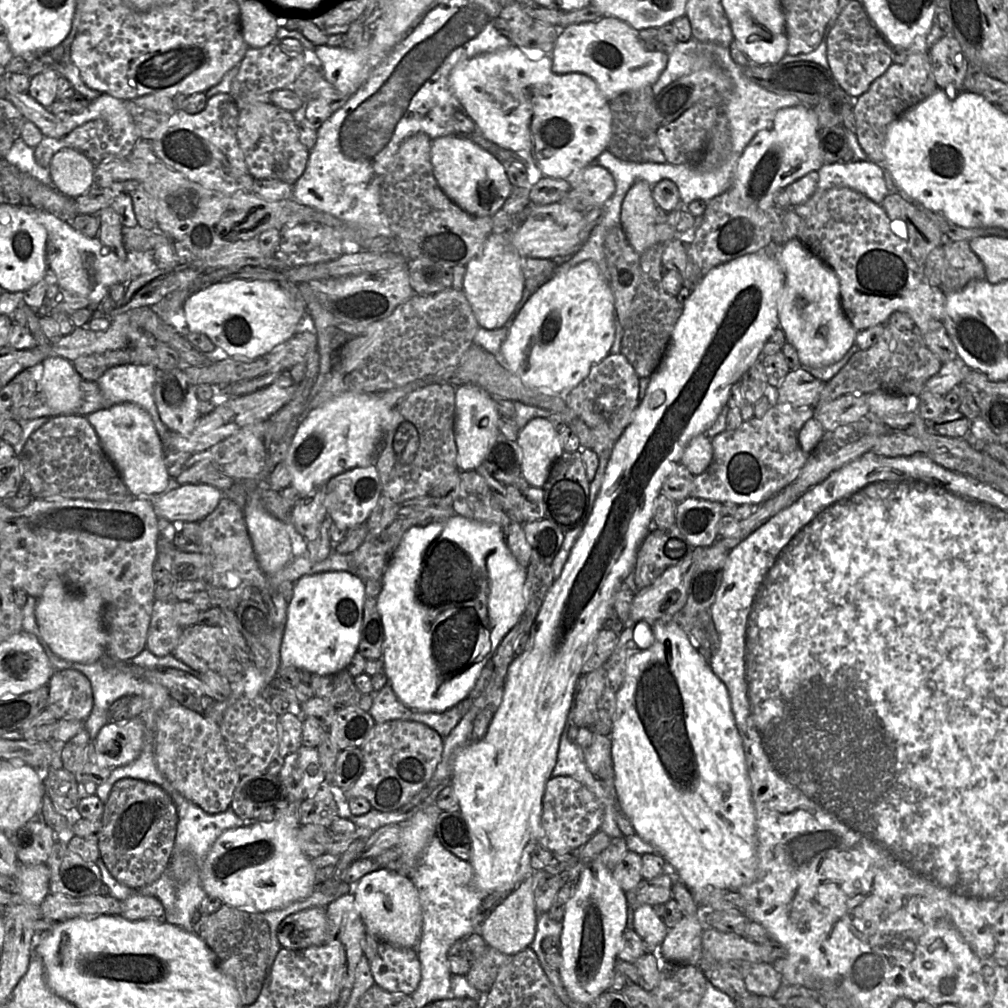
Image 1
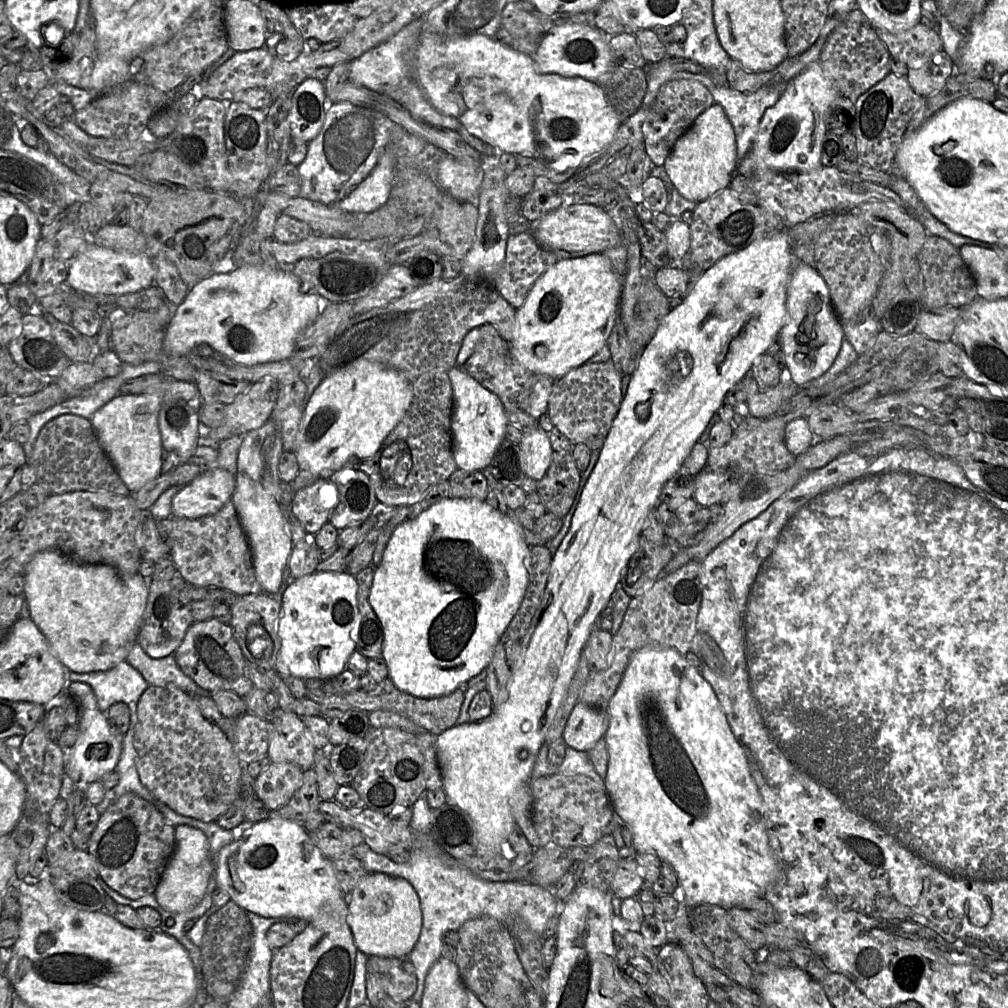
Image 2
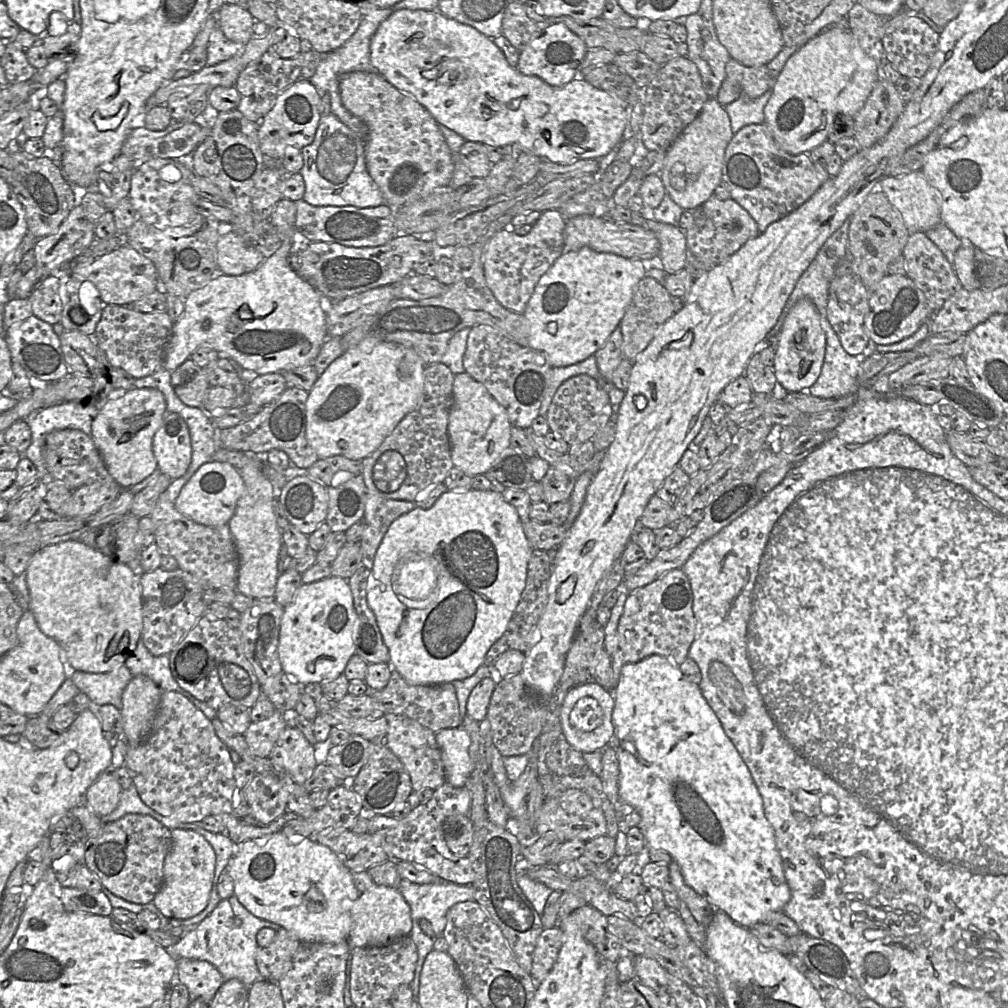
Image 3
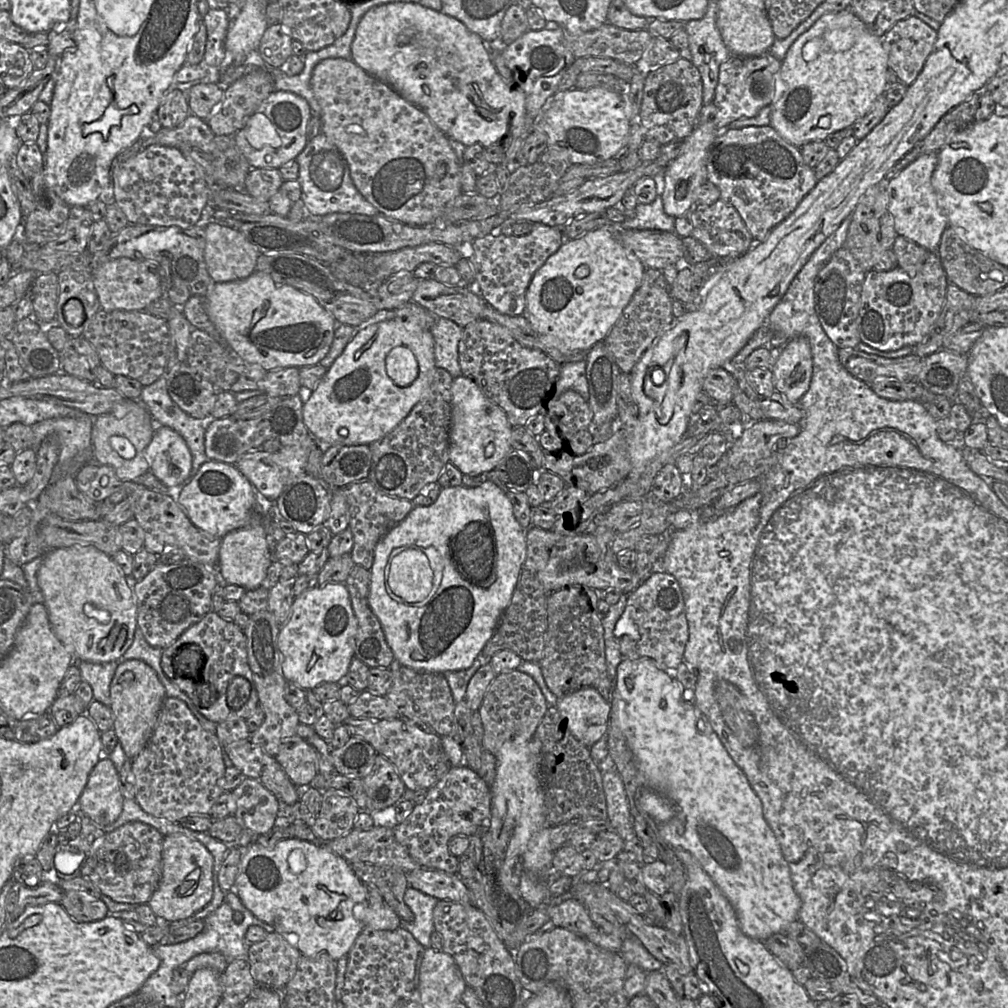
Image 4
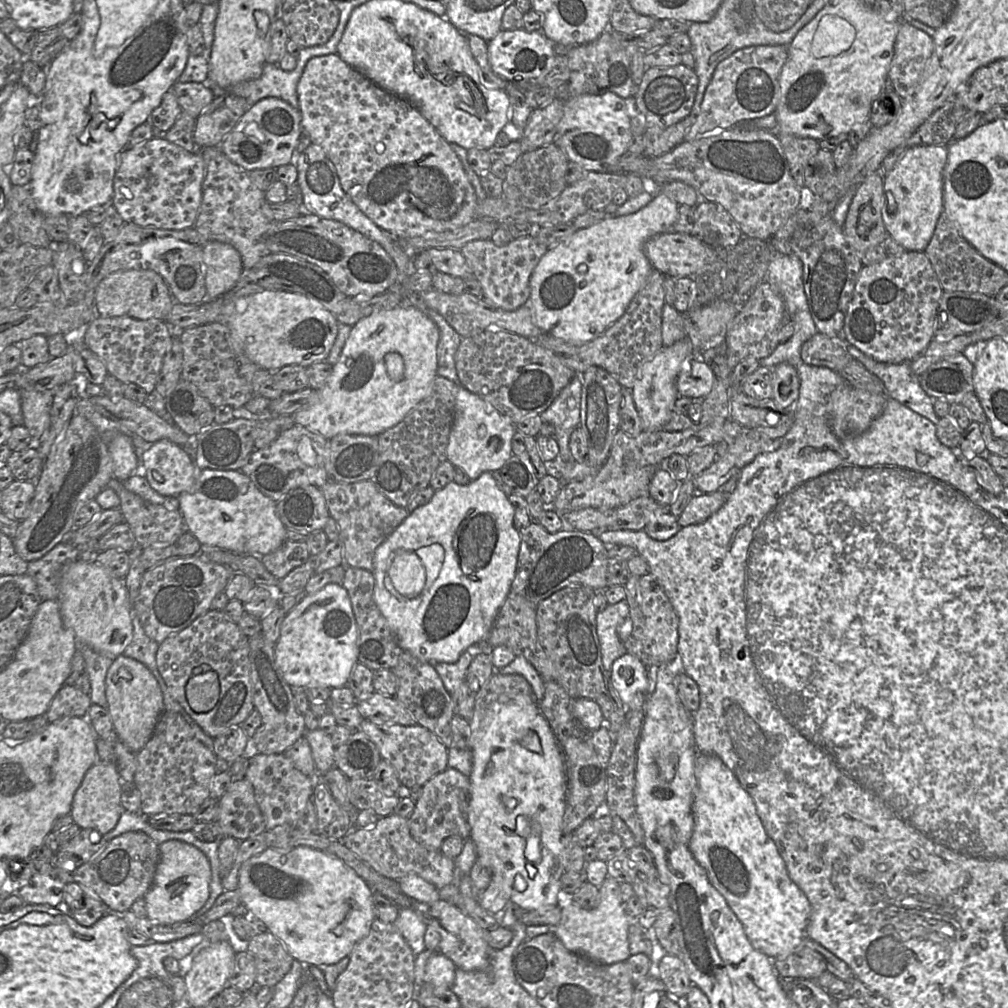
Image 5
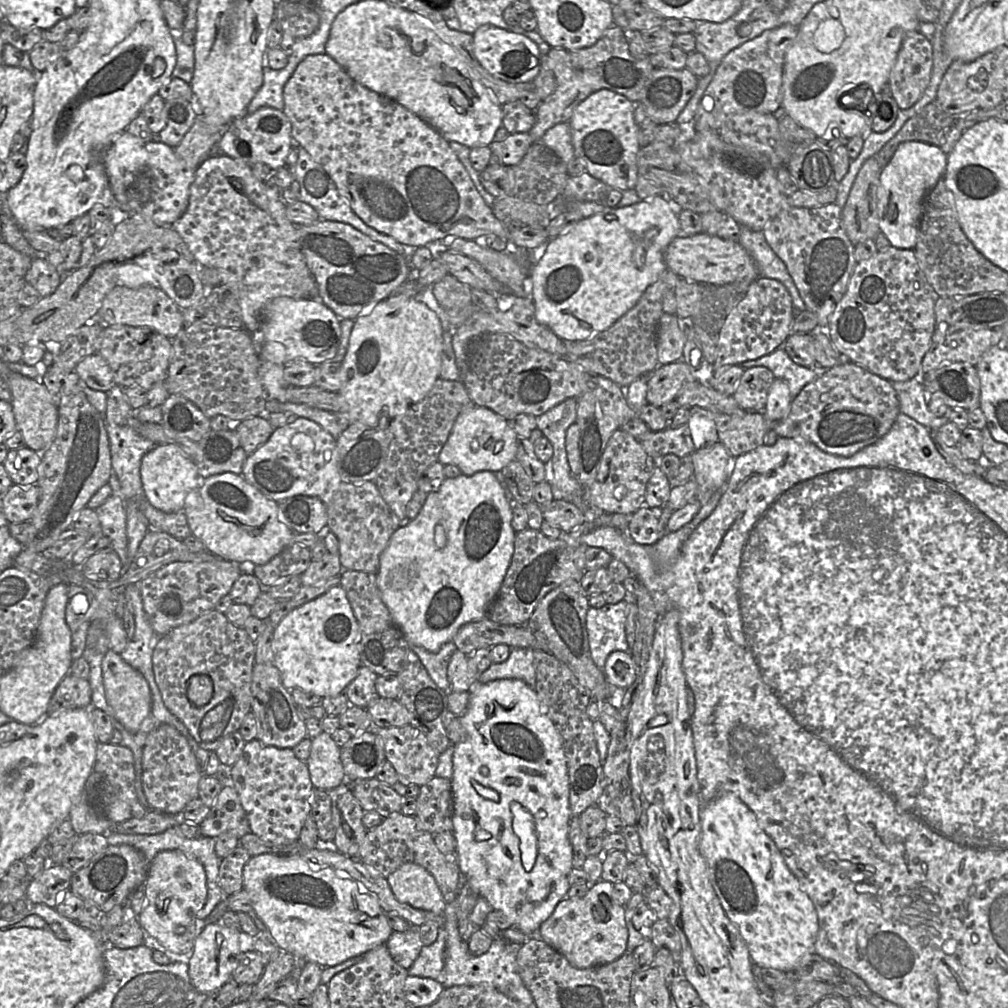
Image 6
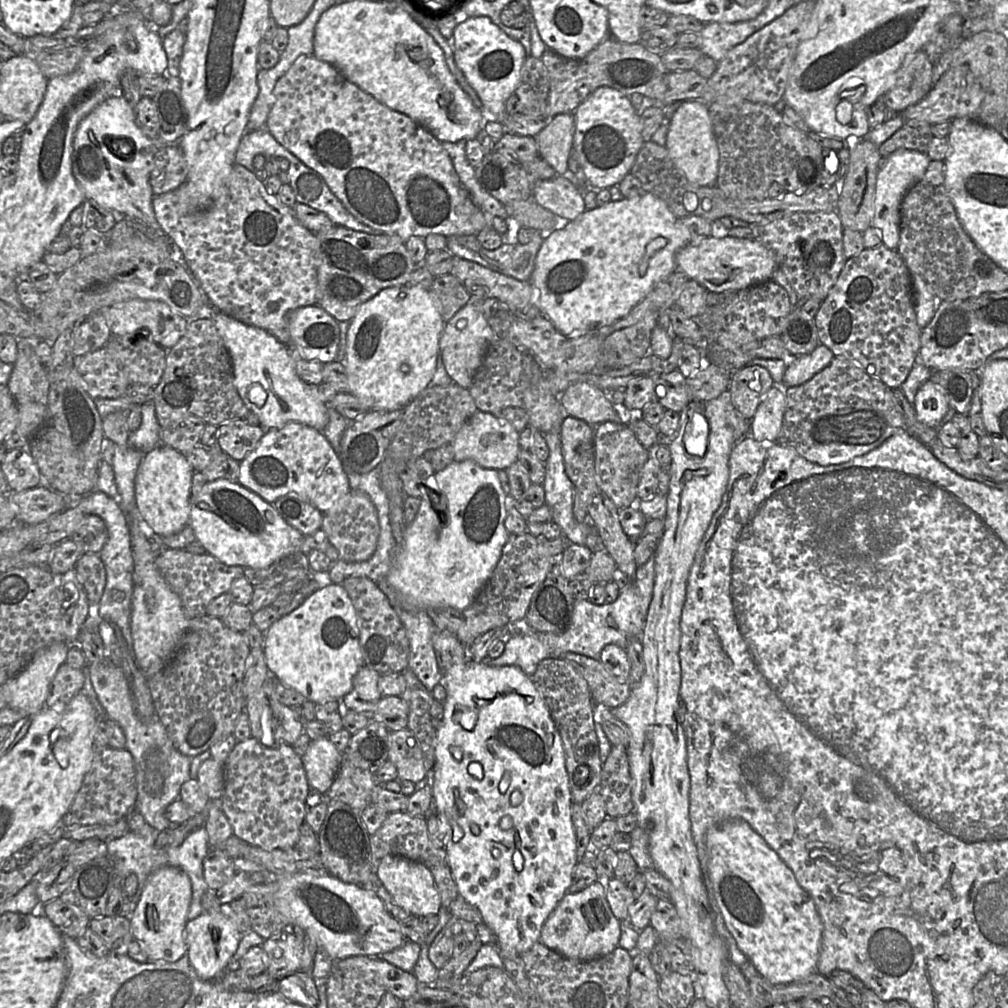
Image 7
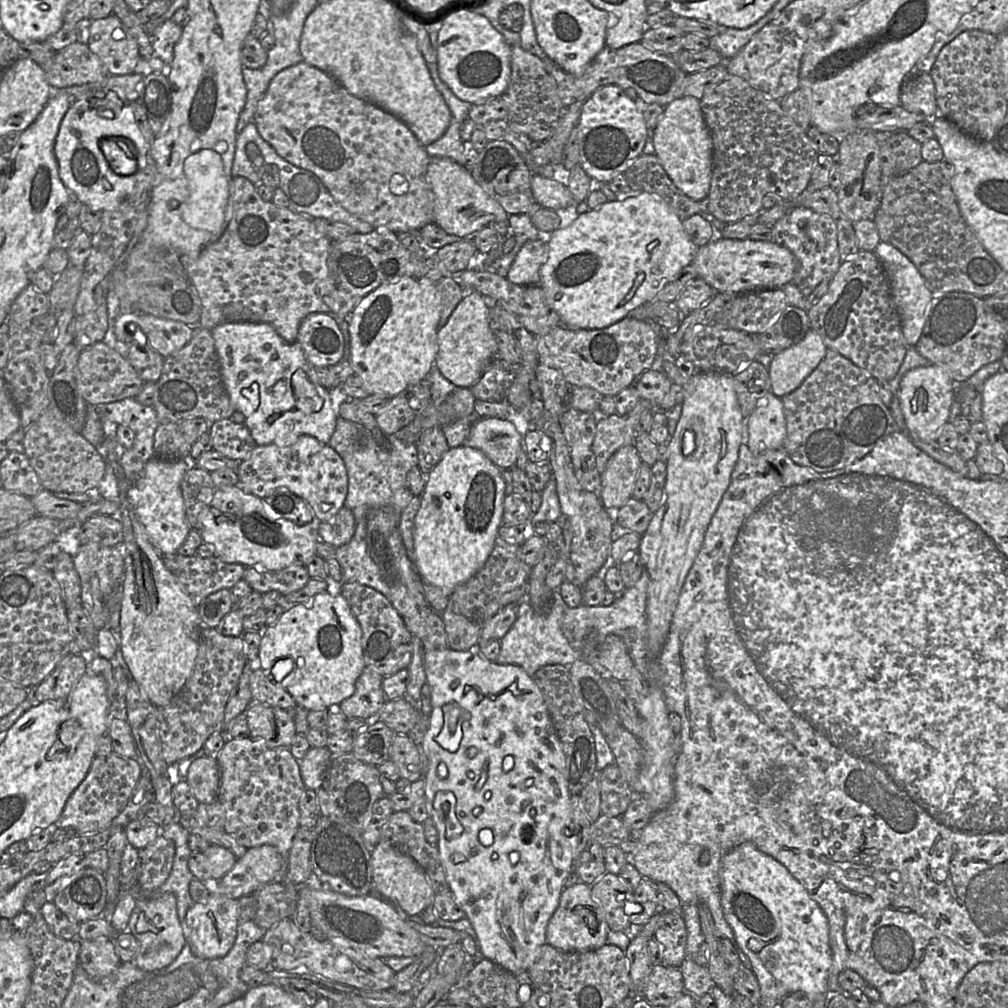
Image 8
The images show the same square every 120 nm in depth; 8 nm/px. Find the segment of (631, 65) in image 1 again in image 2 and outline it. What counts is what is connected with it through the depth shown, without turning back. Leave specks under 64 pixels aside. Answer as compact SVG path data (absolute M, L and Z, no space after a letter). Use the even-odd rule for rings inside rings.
M566 23L545 33L533 55L536 71L540 74L558 74L563 77L582 77L603 87L614 67L609 46L610 36L595 26Z

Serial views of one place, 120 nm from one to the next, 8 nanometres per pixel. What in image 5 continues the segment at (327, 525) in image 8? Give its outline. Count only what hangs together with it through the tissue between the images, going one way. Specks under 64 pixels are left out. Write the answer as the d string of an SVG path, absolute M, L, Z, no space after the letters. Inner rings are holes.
M328 480L320 487L329 515L339 528L339 539L344 545L345 566L373 570L373 557L377 547L398 527L409 512L398 507L383 495L371 480L339 483Z

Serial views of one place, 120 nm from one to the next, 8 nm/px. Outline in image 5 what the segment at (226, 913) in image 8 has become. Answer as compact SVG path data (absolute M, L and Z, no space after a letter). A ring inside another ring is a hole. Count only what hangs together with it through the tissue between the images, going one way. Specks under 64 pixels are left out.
M226 940L211 943L193 959L190 971L184 976L192 1007L201 1007L215 998L228 985L234 967L235 951Z

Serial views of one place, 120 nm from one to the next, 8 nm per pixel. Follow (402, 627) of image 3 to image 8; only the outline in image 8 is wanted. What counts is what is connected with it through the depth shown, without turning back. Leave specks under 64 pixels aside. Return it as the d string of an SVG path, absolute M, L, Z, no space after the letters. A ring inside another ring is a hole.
M467 445L450 448L429 472L420 508L414 520L415 569L423 583L439 587L447 595L468 581L485 564L491 554L499 527L502 525L505 482L501 469L480 450Z

